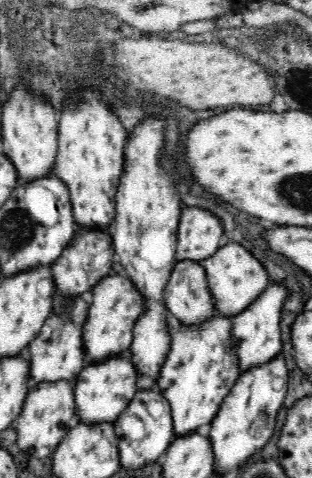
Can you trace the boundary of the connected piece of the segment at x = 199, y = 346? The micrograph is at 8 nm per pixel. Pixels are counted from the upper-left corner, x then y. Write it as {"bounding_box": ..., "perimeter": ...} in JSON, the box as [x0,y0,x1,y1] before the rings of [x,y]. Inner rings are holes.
{"bounding_box":[159,314,241,438],"perimeter":[[[216,314],[211,326],[203,331],[182,331],[174,317],[170,316],[170,321],[174,344],[159,378],[159,392],[169,404],[174,437],[187,438],[207,430],[241,376],[233,366],[230,318]]]}

